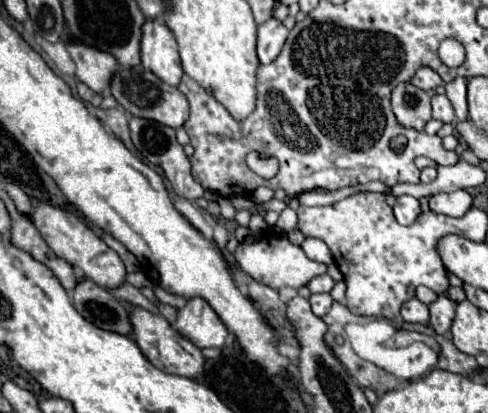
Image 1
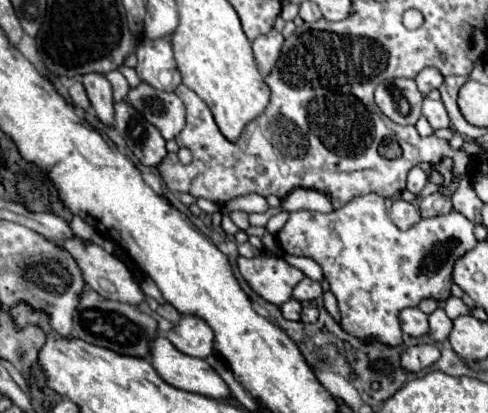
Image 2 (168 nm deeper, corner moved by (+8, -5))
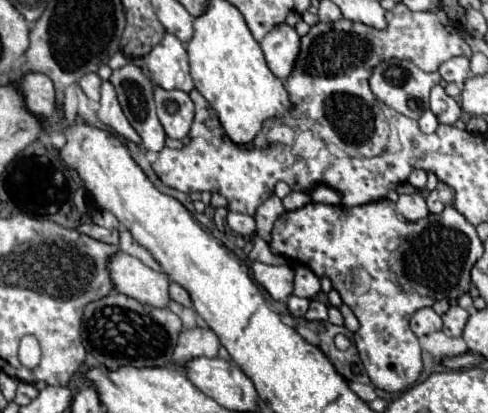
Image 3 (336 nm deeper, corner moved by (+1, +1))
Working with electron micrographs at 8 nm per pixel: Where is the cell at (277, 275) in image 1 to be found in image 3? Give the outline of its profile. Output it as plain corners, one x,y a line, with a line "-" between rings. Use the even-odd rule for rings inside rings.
253,263
251,271
253,271
257,283
263,285
275,301
285,301
293,293
293,269
291,267

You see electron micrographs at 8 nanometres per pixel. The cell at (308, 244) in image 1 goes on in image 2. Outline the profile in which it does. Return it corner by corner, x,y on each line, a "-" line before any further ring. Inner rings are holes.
284,255
284,259
290,263
290,265
294,265
296,269
300,269
306,277
310,277
310,279
316,279
316,281
322,281
322,267
314,261
314,259
310,259
310,257
302,257
302,255

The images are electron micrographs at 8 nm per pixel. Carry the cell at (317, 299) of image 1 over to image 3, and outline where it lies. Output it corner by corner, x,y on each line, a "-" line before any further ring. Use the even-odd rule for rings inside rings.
311,299
311,305
309,305
305,319
307,321
327,321
327,305
323,305
317,299

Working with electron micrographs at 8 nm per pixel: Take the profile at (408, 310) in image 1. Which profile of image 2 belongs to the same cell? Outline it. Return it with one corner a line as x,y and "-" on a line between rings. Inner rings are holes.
408,307
400,311
400,327
412,337
422,337
428,333
428,315
418,307

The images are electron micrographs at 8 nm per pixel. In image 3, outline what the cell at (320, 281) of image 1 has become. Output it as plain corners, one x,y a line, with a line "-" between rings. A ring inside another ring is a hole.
295,265
295,287
293,287
293,295
297,297
315,297
321,291
321,283
315,277
315,273
311,273
311,269
303,267
303,265

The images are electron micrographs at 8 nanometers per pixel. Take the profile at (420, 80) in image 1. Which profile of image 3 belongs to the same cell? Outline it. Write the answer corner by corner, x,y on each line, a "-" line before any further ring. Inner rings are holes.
455,57
455,59
447,61
447,63
443,63
439,67
439,73
441,73
441,77
445,81
453,81
457,85
463,85
465,79
469,77
469,63
471,61
467,57

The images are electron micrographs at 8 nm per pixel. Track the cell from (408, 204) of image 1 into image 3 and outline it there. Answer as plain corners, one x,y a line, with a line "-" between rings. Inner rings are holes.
413,193
413,195
399,195
397,201
397,213
403,215
407,221
419,221
423,217
429,215
425,199
421,193

